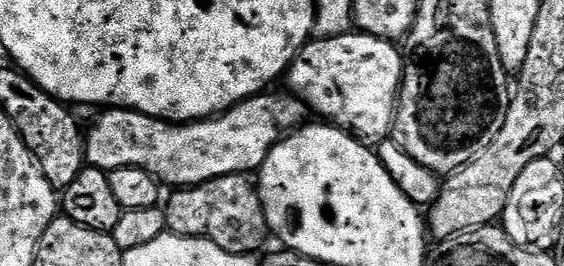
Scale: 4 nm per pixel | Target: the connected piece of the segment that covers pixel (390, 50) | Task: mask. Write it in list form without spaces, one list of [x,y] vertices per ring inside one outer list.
[[[350,32],[334,38],[314,37],[305,43],[297,59],[289,66],[288,93],[301,99],[310,111],[322,114],[326,123],[340,126],[360,138],[366,144],[384,142],[393,133],[393,120],[397,117],[397,95],[401,93],[401,75],[405,73],[405,62],[388,38],[376,38],[370,34]]]

